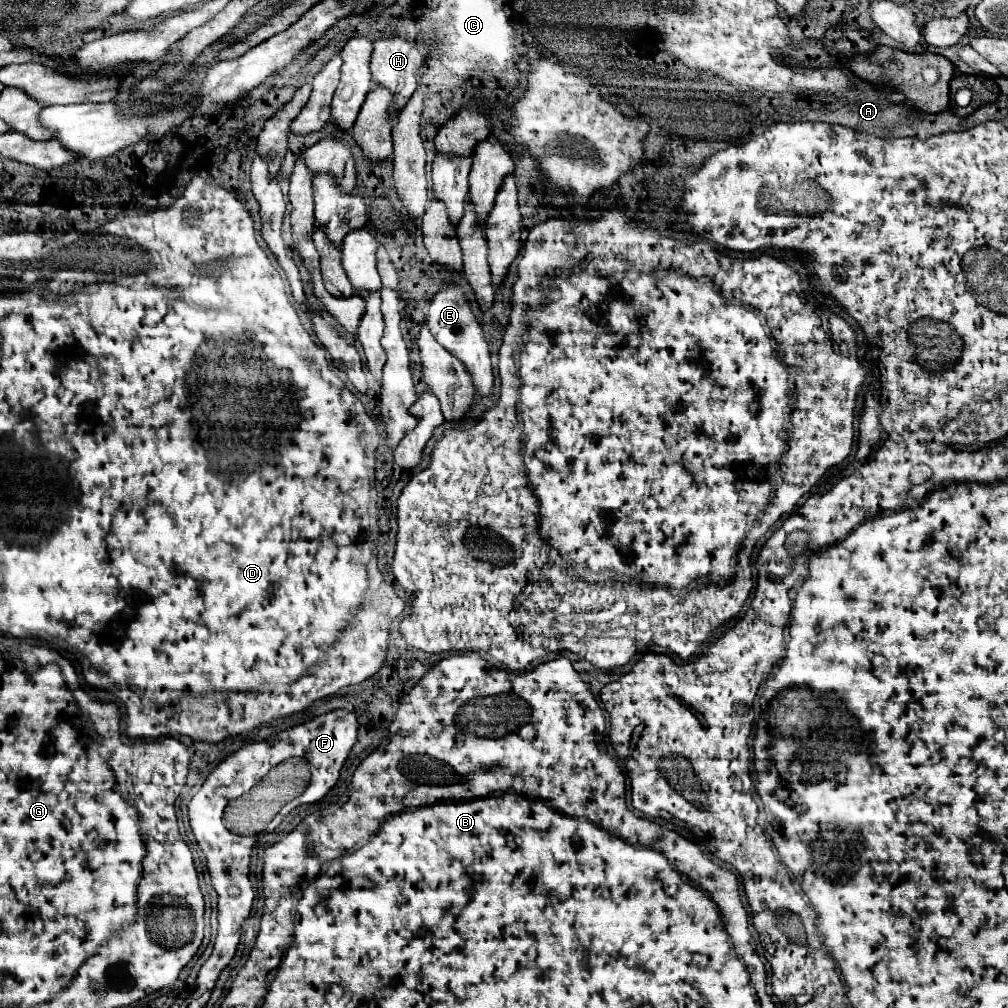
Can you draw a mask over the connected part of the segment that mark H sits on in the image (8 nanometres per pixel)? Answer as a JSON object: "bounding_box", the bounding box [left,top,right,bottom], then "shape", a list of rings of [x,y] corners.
{"bounding_box":[371,36,431,114],"shape":[[[391,36],[391,38],[381,38],[373,42],[373,56],[371,56],[371,72],[373,72],[373,80],[391,88],[391,92],[395,94],[395,110],[393,114],[397,114],[405,102],[411,98],[411,94],[417,88],[417,74],[419,68],[425,60],[425,56],[429,54],[431,44],[419,44],[419,42],[409,42],[401,36]]]}

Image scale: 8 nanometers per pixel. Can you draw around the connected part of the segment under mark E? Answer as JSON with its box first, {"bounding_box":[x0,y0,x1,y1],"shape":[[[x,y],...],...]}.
{"bounding_box":[427,284,493,394],"shape":[[[445,284],[431,300],[429,310],[427,310],[427,324],[431,328],[431,334],[435,336],[435,340],[447,348],[449,352],[453,352],[463,364],[465,368],[471,372],[473,376],[473,384],[481,394],[491,394],[491,386],[493,386],[493,368],[491,368],[491,360],[489,360],[489,346],[483,334],[481,324],[477,322],[473,310],[471,310],[471,302],[467,300],[465,292],[461,286],[457,284]]]}

